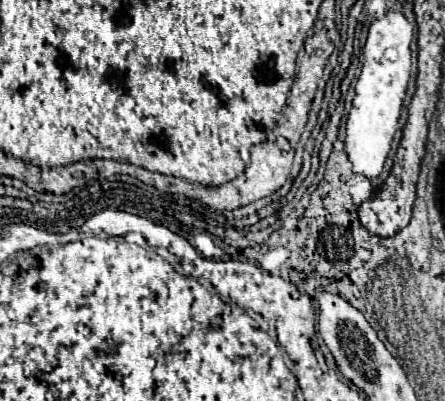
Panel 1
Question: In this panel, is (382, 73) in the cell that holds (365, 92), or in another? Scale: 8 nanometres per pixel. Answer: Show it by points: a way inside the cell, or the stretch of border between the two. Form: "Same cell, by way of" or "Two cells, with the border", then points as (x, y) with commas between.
Same cell, by way of (372, 81)

